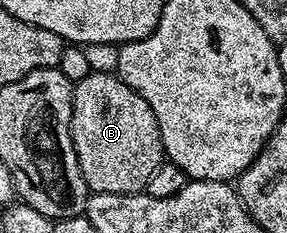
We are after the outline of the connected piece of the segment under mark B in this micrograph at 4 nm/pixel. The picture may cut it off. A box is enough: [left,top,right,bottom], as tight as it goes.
[72,73,166,194]

